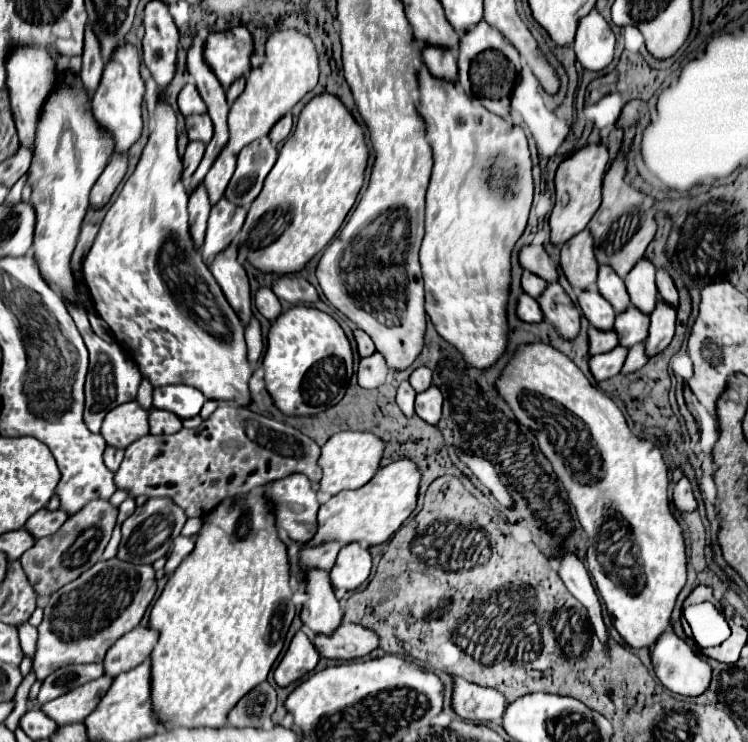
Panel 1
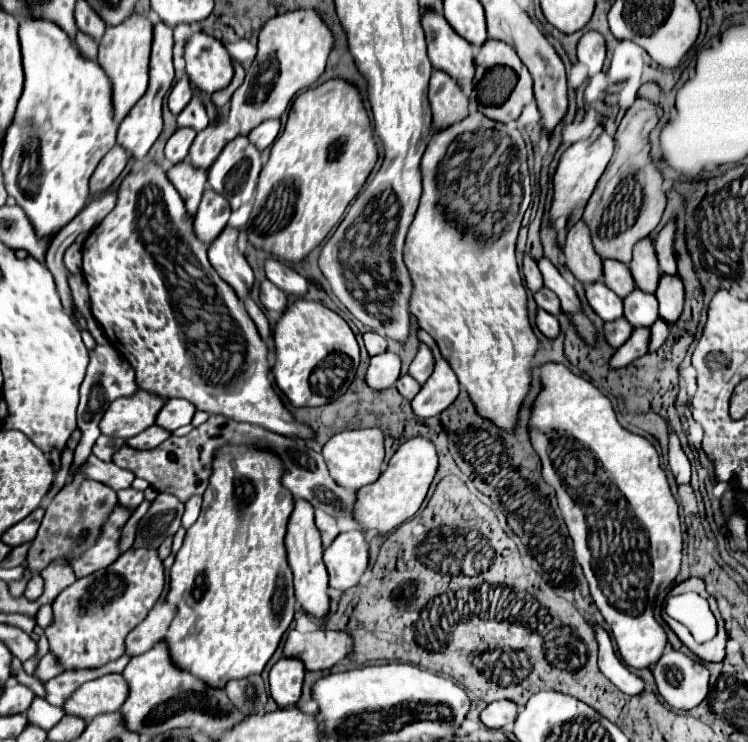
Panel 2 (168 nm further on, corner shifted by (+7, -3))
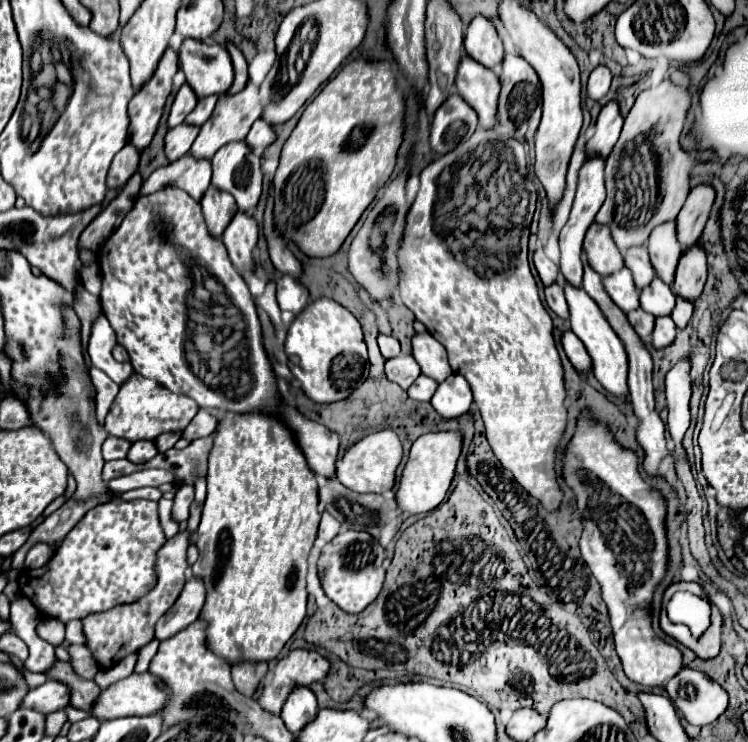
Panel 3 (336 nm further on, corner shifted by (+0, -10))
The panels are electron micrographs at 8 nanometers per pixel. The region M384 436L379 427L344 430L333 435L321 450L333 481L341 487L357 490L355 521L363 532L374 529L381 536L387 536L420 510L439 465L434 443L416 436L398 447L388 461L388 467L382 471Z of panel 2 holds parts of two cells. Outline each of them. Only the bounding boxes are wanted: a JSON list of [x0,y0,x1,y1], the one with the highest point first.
[[322,427,384,490],[354,436,438,536]]

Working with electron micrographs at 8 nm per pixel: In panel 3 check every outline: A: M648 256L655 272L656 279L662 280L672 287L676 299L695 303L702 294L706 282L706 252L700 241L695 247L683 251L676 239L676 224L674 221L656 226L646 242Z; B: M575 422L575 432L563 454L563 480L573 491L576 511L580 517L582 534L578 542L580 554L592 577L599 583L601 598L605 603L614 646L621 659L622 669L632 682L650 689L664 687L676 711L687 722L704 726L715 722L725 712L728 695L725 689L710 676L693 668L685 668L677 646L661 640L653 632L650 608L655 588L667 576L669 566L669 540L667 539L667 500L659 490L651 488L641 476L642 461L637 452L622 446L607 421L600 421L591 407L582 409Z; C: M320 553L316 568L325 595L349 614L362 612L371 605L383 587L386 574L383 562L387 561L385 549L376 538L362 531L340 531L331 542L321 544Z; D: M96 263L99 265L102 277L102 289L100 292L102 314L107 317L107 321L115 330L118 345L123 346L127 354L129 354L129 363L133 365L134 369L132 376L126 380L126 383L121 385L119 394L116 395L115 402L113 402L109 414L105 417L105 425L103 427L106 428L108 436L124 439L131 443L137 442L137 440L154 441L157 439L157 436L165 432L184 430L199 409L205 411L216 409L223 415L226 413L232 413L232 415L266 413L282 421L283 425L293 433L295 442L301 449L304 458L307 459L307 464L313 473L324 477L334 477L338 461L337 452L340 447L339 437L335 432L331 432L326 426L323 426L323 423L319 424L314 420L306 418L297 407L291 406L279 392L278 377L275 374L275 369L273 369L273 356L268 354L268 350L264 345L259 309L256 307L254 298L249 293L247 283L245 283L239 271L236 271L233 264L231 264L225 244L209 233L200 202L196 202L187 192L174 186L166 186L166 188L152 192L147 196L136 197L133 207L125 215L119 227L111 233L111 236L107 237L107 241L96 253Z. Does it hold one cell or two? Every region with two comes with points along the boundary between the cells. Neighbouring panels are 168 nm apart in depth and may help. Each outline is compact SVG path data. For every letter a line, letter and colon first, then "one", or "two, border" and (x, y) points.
A: two, border (683, 251), (678, 257), (671, 285)
B: one
C: one
D: two, border (134, 373), (152, 379), (175, 393), (189, 397), (200, 408)

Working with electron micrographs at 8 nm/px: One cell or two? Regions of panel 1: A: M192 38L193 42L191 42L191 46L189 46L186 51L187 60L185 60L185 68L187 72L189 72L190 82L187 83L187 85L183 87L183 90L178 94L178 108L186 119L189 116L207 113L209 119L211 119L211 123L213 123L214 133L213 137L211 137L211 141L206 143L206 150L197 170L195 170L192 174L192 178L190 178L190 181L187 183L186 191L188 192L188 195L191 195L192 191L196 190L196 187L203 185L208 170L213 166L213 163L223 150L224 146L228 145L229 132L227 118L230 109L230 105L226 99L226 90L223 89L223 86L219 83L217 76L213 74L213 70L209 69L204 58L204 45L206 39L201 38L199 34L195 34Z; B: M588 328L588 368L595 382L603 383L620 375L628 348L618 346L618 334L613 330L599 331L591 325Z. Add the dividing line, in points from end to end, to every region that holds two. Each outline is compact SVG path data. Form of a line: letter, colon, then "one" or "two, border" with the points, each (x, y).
A: two, border (190, 82), (196, 88), (205, 104), (206, 112)
B: two, border (617, 346), (603, 353), (590, 357)

